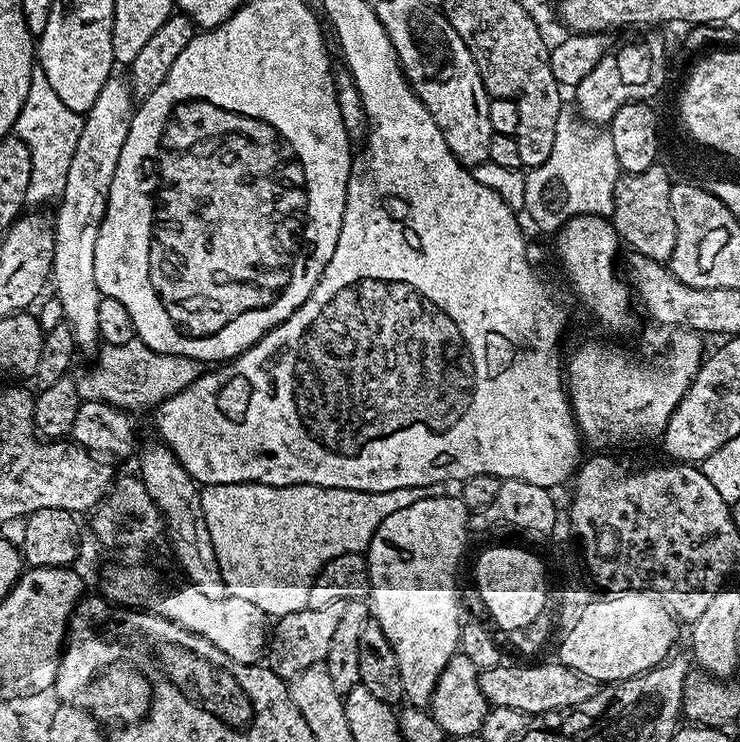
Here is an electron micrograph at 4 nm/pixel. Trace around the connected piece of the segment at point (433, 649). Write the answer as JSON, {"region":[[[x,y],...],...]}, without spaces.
{"region":[[[445,494],[438,498],[419,500],[402,510],[394,510],[394,514],[390,514],[390,518],[386,518],[386,522],[382,522],[382,526],[378,526],[374,538],[369,542],[366,549],[370,586],[372,587],[370,593],[370,612],[378,622],[378,626],[382,626],[382,634],[386,634],[386,642],[390,642],[390,646],[398,658],[398,670],[402,670],[404,700],[412,706],[424,706],[431,701],[434,694],[434,686],[438,682],[442,670],[446,670],[450,658],[457,655],[460,646],[462,617],[460,617],[460,596],[456,593],[456,567],[459,566],[460,555],[464,552],[464,535],[469,535],[470,532],[468,526],[469,515],[468,509],[465,508],[464,504],[460,501],[459,495],[456,494],[452,494],[452,496],[451,494]]]}

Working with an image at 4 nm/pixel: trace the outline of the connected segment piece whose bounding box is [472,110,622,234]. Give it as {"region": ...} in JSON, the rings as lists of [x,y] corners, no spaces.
{"region":[[[561,110],[561,112],[558,114],[558,126],[556,127],[556,137],[554,138],[554,151],[552,151],[550,154],[550,158],[546,158],[546,162],[542,162],[542,166],[531,169],[531,171],[527,173],[528,177],[525,178],[524,175],[526,174],[521,169],[516,168],[514,170],[508,170],[502,166],[495,166],[494,163],[490,163],[488,161],[477,165],[473,169],[472,173],[476,181],[486,185],[487,188],[495,190],[495,192],[507,202],[507,205],[510,206],[513,211],[520,212],[524,206],[525,210],[528,211],[529,218],[532,219],[542,231],[549,232],[549,234],[555,234],[559,232],[563,224],[565,224],[568,220],[572,220],[576,216],[602,216],[605,218],[611,217],[613,210],[612,199],[614,198],[614,186],[620,181],[620,177],[622,175],[618,157],[616,157],[614,154],[614,142],[610,142],[610,138],[606,134],[602,134],[599,127],[596,127],[590,122],[586,122],[583,116],[572,110],[569,110],[569,112],[568,110]]]}

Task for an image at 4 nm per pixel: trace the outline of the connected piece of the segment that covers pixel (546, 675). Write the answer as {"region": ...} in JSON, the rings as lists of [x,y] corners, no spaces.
{"region":[[[502,662],[498,666],[481,671],[482,694],[488,699],[491,707],[506,706],[510,710],[527,712],[529,717],[536,718],[539,712],[556,712],[559,708],[587,705],[589,700],[595,698],[598,691],[597,681],[586,678],[586,674],[578,674],[578,670],[570,670],[562,663],[520,663],[524,664]]]}

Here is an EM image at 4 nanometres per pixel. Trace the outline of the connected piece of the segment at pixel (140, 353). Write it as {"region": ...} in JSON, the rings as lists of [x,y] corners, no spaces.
{"region":[[[138,338],[122,342],[122,346],[104,344],[99,352],[96,365],[84,377],[76,380],[76,391],[79,392],[81,401],[100,400],[103,404],[110,404],[121,410],[155,409],[157,404],[190,386],[206,371],[205,365],[199,360],[155,352]]]}

